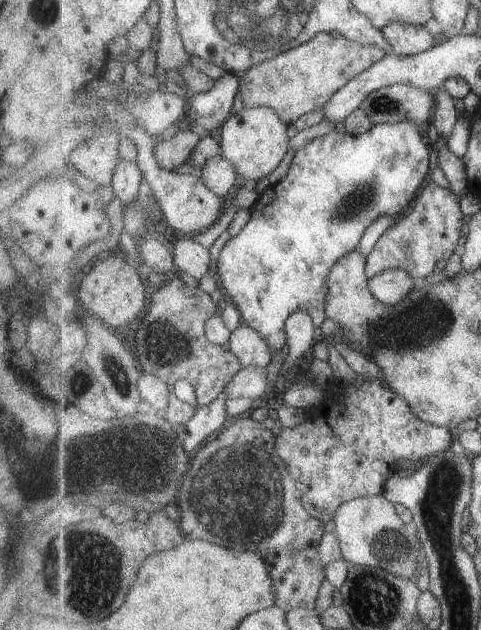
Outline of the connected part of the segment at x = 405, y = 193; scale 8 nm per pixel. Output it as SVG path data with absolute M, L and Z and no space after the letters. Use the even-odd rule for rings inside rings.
M401 120L401 122L397 123L377 124L369 132L359 136L353 136L353 134L347 132L340 133L339 131L332 131L315 138L295 153L287 176L283 180L268 186L259 194L250 209L250 218L245 226L240 230L238 235L229 239L224 244L216 264L217 276L220 278L225 292L228 294L227 299L232 301L238 309L241 316L241 323L245 323L247 326L257 330L267 340L267 344L271 346L271 356L275 357L277 351L286 345L285 337L283 336L286 333L286 320L293 312L301 309L307 310L317 327L321 326L327 320L328 316L325 312L325 304L327 304L327 296L329 296L327 280L333 266L337 264L337 261L341 257L359 248L361 239L370 224L373 224L375 220L379 220L381 215L397 218L414 201L421 188L424 187L429 178L429 170L431 170L431 162L429 162L431 152L429 152L429 142L425 142L425 138L423 138L423 132L421 132L423 129L425 127L419 126L413 120Z

